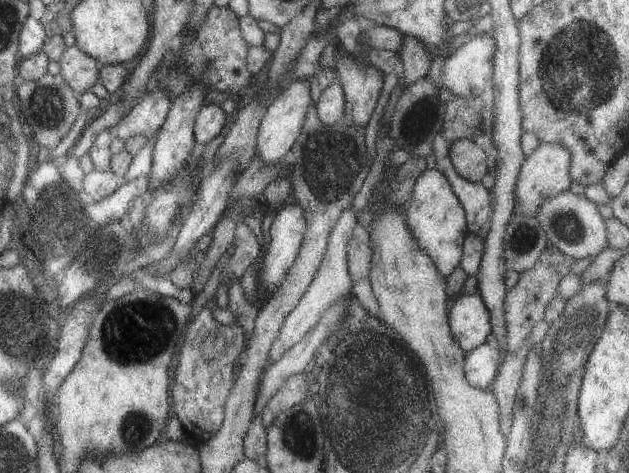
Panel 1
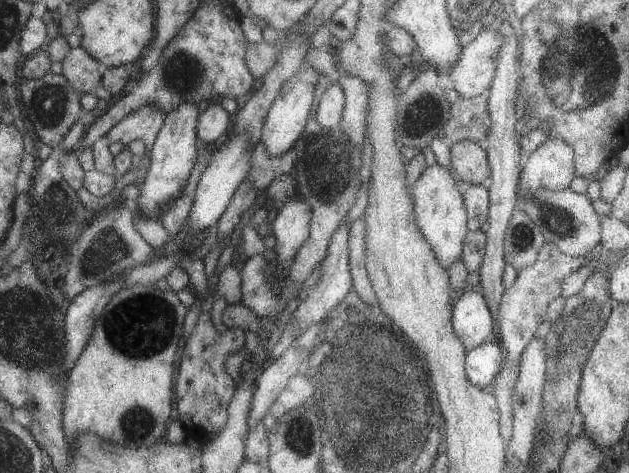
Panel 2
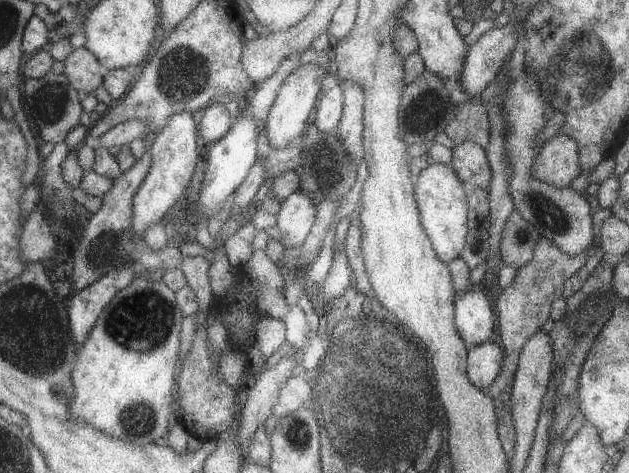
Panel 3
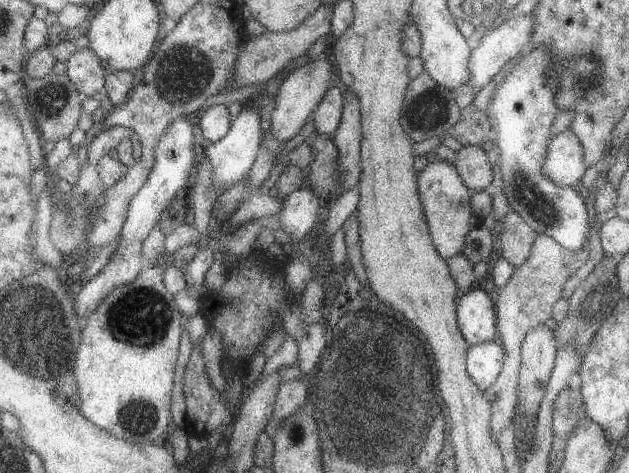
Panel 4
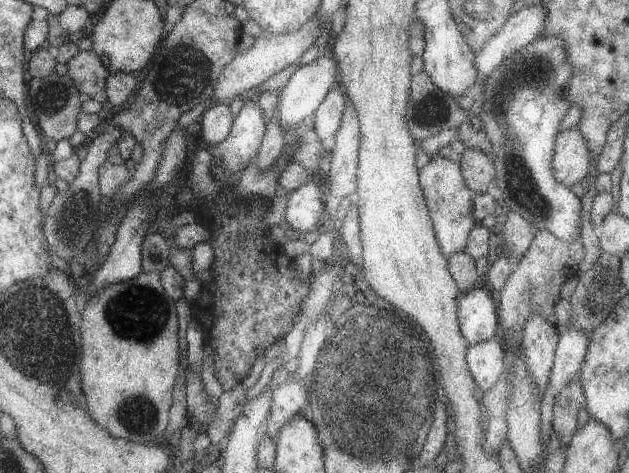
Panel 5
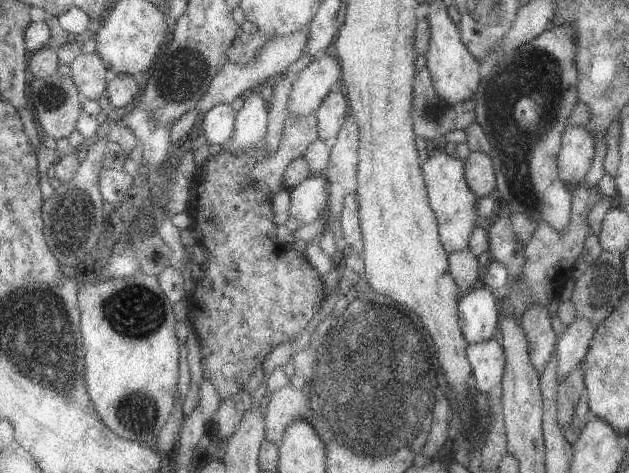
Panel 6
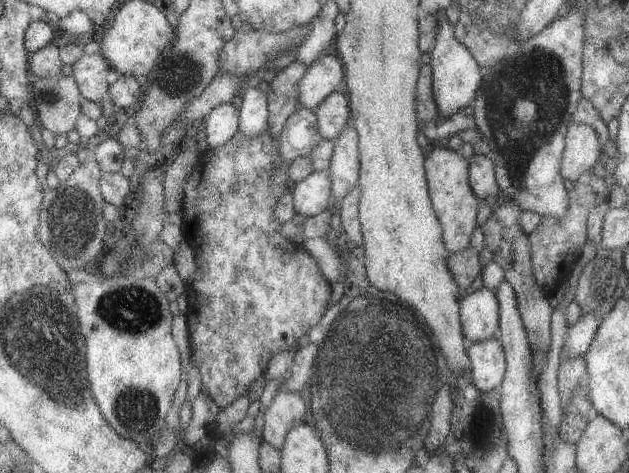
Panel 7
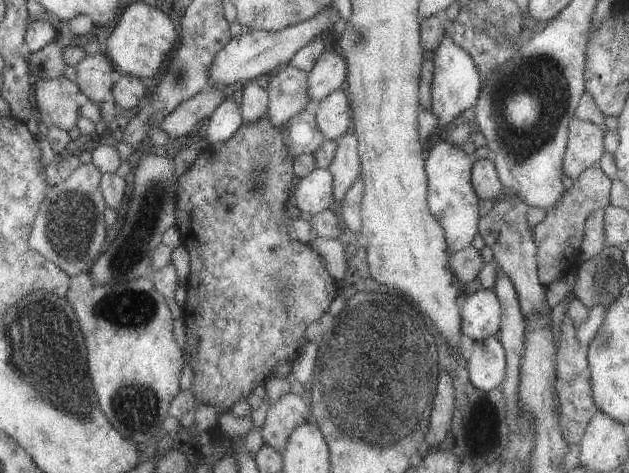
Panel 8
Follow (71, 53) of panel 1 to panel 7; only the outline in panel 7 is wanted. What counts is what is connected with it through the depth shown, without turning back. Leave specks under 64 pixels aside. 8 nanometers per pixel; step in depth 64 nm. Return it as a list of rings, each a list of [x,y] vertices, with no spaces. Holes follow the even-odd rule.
[[[99,52],[89,56],[83,54],[71,68],[71,76],[77,82],[79,94],[87,102],[101,102],[107,96],[109,86],[121,78],[121,74],[115,72]]]

